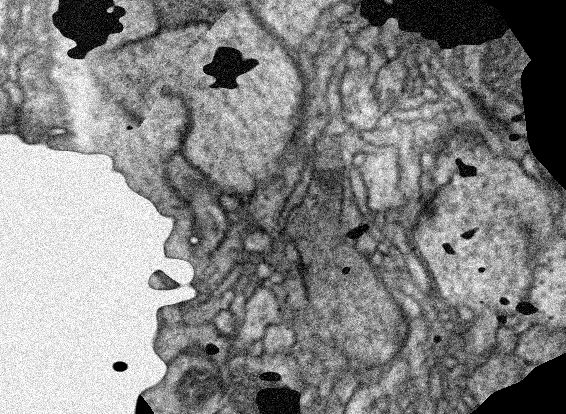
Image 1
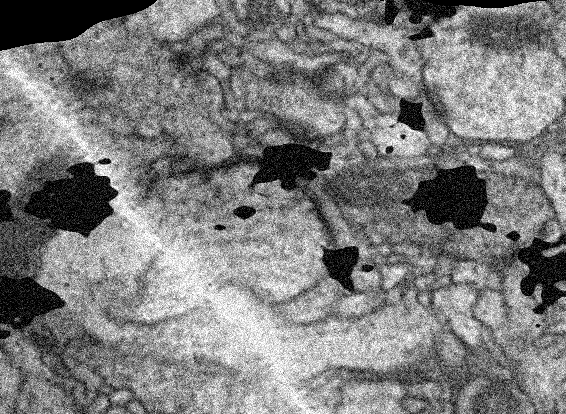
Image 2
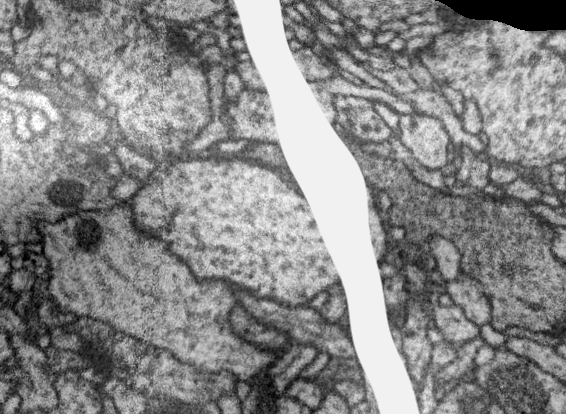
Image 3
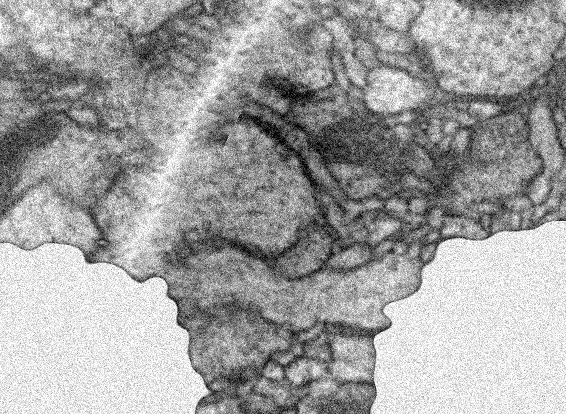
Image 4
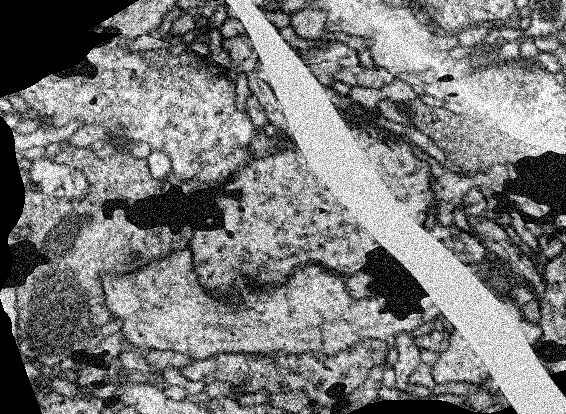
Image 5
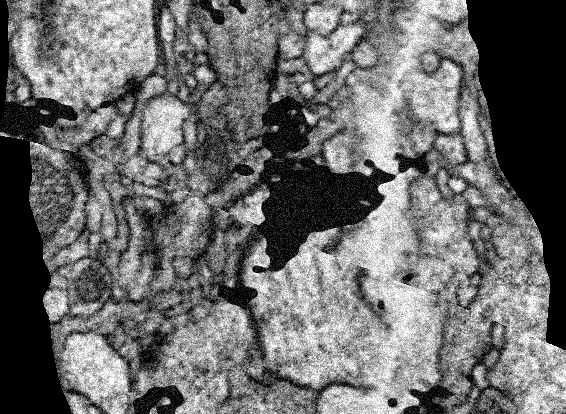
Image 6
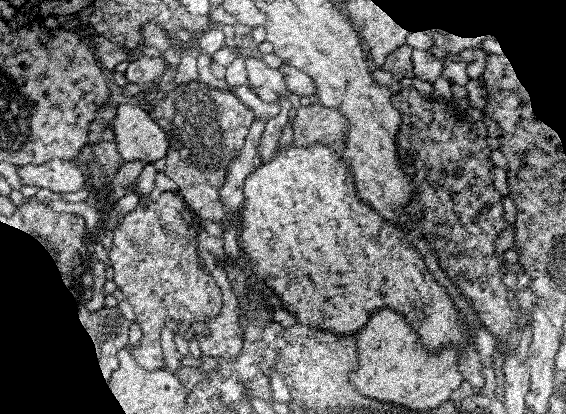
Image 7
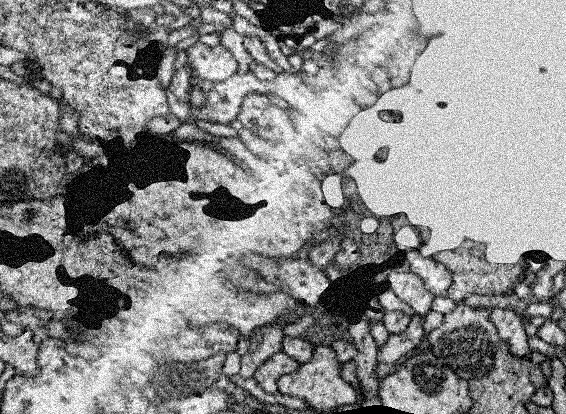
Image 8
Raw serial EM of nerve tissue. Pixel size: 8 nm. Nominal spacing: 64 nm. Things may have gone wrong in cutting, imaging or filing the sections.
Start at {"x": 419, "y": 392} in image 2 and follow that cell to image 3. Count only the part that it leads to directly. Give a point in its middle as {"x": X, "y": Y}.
{"x": 351, "y": 391}

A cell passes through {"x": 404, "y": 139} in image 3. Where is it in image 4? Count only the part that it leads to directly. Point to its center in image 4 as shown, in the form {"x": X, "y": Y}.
{"x": 388, "y": 91}

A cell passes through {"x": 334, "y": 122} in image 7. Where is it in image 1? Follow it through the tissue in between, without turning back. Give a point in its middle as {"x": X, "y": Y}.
{"x": 185, "y": 179}

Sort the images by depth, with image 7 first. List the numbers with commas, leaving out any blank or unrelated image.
7, 4, 2, 6, 1, 5, 8, 3

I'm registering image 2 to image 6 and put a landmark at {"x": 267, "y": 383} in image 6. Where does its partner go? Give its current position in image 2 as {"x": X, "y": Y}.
{"x": 144, "y": 178}

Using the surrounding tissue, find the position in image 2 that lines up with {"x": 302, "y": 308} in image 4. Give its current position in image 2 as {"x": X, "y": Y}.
{"x": 313, "y": 353}

